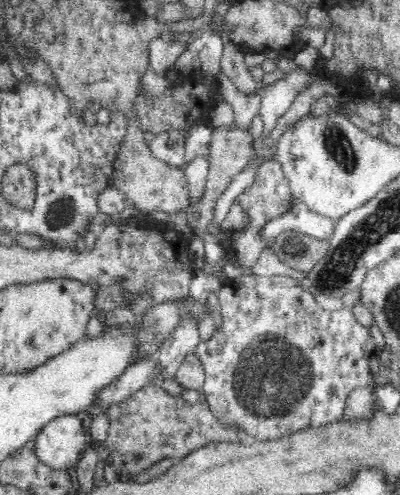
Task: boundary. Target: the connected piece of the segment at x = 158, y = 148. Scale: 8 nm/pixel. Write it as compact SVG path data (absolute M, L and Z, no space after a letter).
M166 129L155 134L149 149L156 158L173 167L182 167L186 162L187 137L182 129Z

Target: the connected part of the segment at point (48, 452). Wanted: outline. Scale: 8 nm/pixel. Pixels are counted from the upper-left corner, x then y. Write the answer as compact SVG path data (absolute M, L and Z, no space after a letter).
M64 414L43 426L33 441L37 460L52 470L68 470L78 463L86 442L82 416Z

